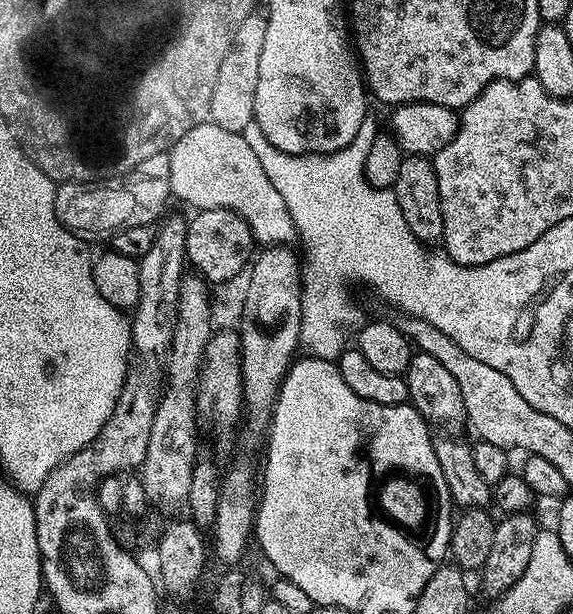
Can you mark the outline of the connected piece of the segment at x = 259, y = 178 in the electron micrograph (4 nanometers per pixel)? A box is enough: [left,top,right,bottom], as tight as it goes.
[168,120,296,246]

